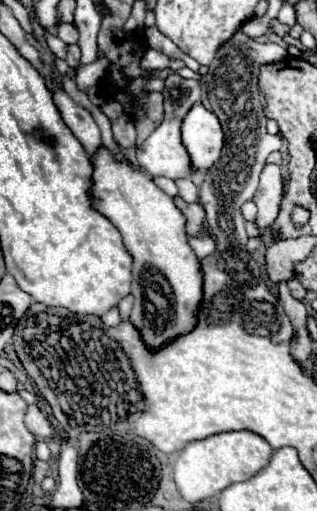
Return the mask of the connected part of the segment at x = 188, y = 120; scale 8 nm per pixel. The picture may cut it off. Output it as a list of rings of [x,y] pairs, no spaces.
[[[200,102],[194,104],[182,122],[182,142],[194,168],[212,168],[224,146],[224,134],[216,114]]]

